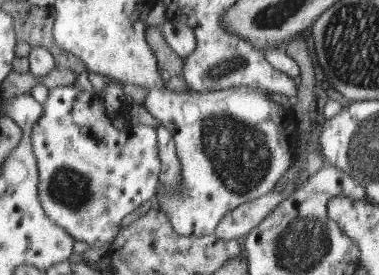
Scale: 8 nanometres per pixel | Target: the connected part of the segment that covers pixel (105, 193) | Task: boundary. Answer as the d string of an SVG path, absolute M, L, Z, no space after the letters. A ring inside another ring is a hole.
M64 86L49 89L44 103L45 113L38 118L38 127L33 127L33 150L38 151L37 166L42 167L42 207L46 207L46 215L50 215L50 219L54 219L58 226L66 228L74 239L88 243L90 248L111 249L114 239L121 231L124 217L132 214L144 201L154 200L157 195L162 167L157 129L137 124L131 126L127 133L120 133L116 127L110 125L104 105L98 97L82 103L76 97L76 91L64 91ZM123 134L130 135L130 143L116 147Z

